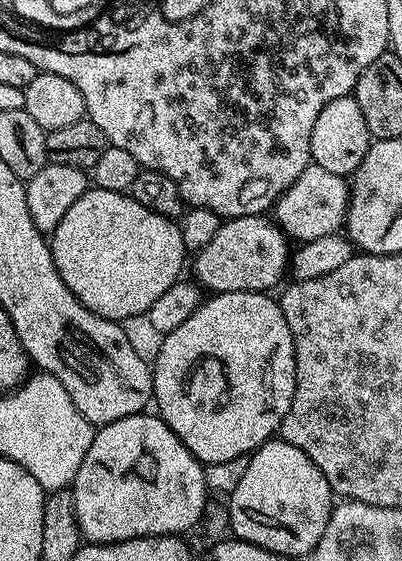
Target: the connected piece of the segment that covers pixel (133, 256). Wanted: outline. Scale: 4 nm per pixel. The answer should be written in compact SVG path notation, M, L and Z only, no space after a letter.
M91 187L83 196L76 198L68 214L60 218L60 226L56 226L48 243L56 270L60 278L64 278L64 286L68 286L68 290L72 290L74 297L88 306L92 314L119 322L127 322L133 316L145 317L152 302L156 302L178 283L183 275L182 267L188 264L188 251L175 221L160 214L152 214L148 206L140 206L140 202L136 202L127 193L103 188Z

